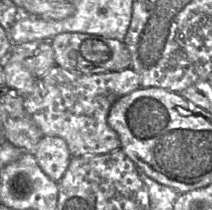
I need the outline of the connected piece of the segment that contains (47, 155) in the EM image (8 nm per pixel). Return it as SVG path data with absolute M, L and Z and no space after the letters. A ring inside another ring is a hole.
M44 136L32 153L41 170L58 182L66 172L71 155L66 142L56 136Z

